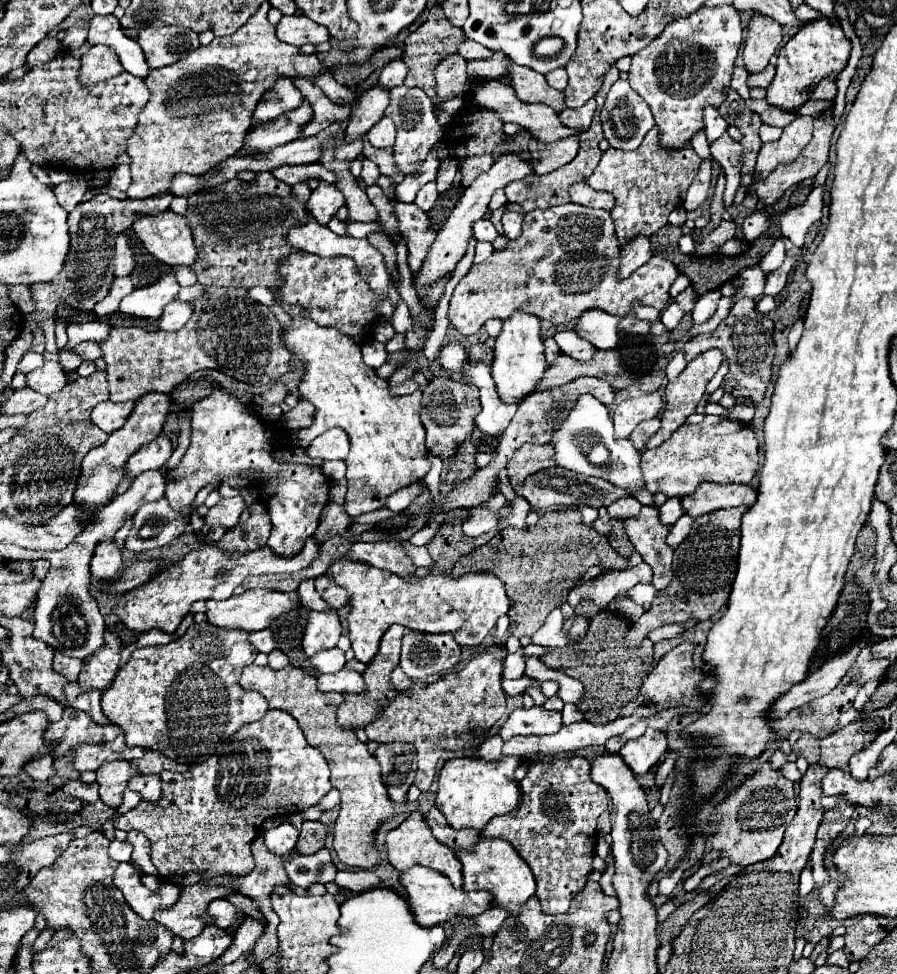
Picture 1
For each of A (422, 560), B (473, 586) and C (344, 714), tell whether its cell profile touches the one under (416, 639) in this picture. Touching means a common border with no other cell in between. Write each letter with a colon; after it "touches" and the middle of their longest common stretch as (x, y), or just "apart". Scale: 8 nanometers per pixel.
A: apart
B: touches (438, 633)
C: touches (401, 648)

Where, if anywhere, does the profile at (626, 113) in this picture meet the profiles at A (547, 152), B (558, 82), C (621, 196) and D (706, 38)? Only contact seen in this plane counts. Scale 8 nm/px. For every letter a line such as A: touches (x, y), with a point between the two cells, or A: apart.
A: apart
B: apart
C: touches (638, 145)
D: touches (644, 100)

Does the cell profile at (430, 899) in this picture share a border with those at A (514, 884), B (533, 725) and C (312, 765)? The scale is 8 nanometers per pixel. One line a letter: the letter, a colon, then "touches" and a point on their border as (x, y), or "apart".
A: touches (481, 889)
B: apart
C: apart

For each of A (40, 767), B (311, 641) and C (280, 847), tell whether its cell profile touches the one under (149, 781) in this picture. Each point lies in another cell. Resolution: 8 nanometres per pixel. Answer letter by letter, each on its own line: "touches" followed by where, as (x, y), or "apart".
A: apart
B: apart
C: apart

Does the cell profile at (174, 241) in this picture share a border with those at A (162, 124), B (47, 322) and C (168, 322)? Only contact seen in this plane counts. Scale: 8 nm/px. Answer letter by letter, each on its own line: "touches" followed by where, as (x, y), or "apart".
A: apart
B: touches (147, 215)
C: apart

